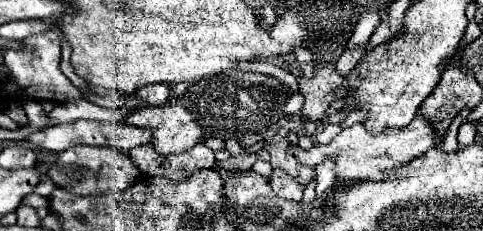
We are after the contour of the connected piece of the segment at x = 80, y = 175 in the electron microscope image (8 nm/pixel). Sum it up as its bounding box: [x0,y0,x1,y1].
[47,145,141,195]

